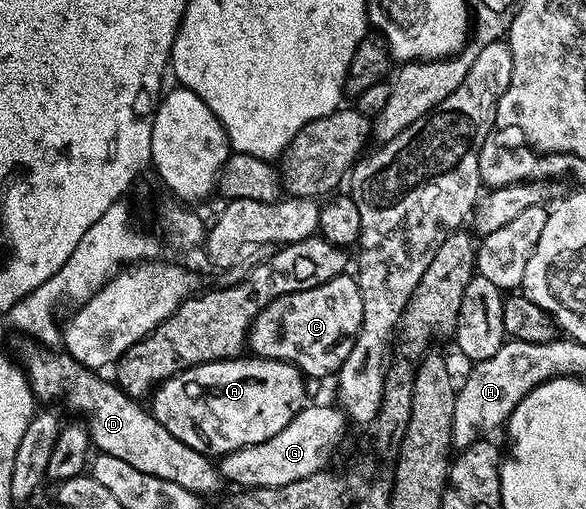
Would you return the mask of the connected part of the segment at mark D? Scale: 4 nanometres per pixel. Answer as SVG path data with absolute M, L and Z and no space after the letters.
M67 353L67 381L60 392L63 393L60 402L64 406L86 415L81 417L87 420L89 442L100 454L119 457L142 473L174 482L196 493L213 491L223 483L223 476L210 456L200 455L195 449L183 445L175 433L167 433L167 429L157 423L148 406L140 407L134 396L126 395L116 382L108 383L101 375L104 374L84 367Z

